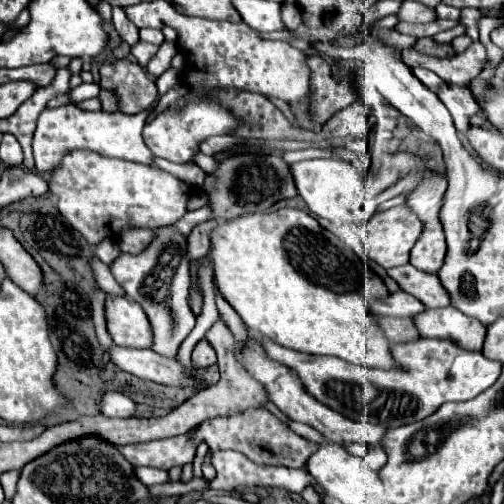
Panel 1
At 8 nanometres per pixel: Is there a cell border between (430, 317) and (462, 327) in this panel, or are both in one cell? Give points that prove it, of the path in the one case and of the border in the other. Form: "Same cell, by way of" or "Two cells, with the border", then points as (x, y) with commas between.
Same cell, by way of (444, 329)

